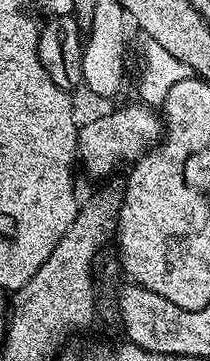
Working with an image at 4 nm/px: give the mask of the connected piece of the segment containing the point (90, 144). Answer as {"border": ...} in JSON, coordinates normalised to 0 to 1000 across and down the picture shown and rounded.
{"border":[[[638,280],[624,296],[567,294],[505,324],[471,324],[371,355],[367,449],[429,485],[505,485],[576,452],[633,457],[767,388],[781,341],[738,299]]]}

